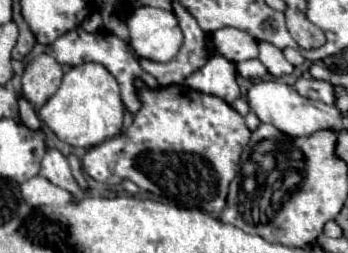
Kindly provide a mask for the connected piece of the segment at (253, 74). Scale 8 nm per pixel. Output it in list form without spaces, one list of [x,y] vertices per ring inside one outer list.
[[[247,60],[247,62],[237,64],[237,74],[243,78],[249,78],[249,80],[259,80],[267,74],[267,70],[259,60]]]

